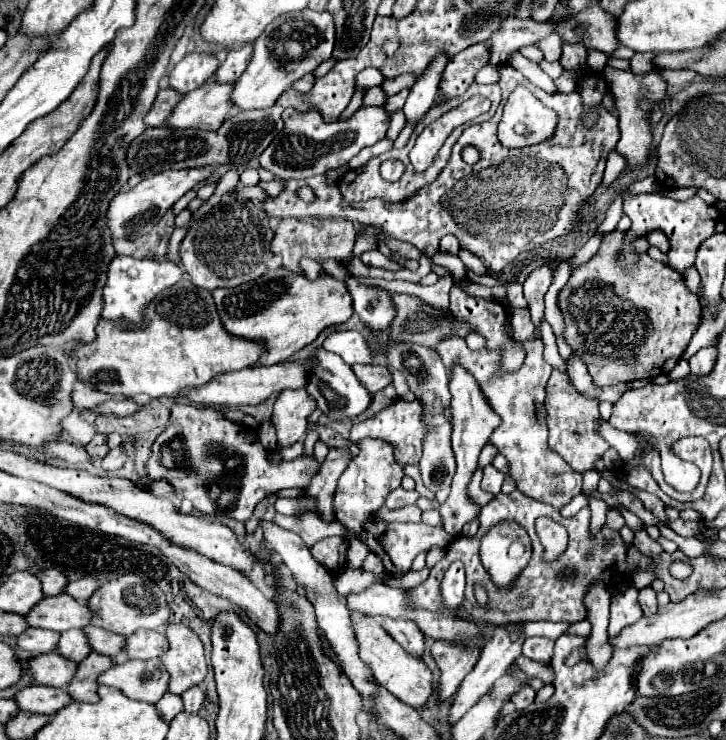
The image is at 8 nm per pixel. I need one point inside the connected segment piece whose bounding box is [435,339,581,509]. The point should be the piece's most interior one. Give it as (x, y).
(517, 397)

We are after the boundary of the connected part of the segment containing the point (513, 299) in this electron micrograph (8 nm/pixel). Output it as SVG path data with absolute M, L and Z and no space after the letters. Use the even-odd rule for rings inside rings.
M507 283L505 285L507 291L507 300L514 308L526 308L527 301L524 297L523 286L518 283Z

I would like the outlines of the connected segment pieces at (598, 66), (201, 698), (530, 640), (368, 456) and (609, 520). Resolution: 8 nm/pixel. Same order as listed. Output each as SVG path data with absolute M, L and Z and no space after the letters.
M587 50L588 57L587 57L587 64L595 71L601 71L606 66L607 57L604 53L601 53L597 50Z
M191 687L181 695L181 699L183 699L183 709L187 713L197 713L205 703L205 693L201 687Z
M527 637L523 643L523 655L547 665L553 657L553 641L545 637Z
M359 439L357 441L359 455L351 459L347 465L347 471L341 475L337 491L335 491L335 511L337 519L357 535L357 539L369 547L373 553L377 553L383 559L385 569L393 567L393 575L407 573L411 569L411 563L417 553L427 551L431 545L446 548L455 536L445 533L439 527L429 527L425 523L387 523L387 521L375 521L375 515L385 505L387 495L401 485L403 469L397 467L397 461L393 459L393 449L383 439Z
M609 509L605 524L609 527L609 529L619 531L619 529L625 525L625 519L623 519L623 515L621 515L617 509Z

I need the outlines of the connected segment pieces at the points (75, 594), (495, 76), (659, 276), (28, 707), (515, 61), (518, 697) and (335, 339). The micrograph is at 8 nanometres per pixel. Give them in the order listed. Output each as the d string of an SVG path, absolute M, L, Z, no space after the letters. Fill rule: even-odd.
M83 577L83 579L77 579L77 581L67 583L65 589L63 589L63 593L65 593L65 595L71 595L73 599L77 599L77 601L81 601L81 603L85 603L97 587L99 587L97 581L89 579L89 577Z
M489 65L489 67L483 67L477 77L475 77L477 83L483 83L483 85L489 85L489 83L497 83L499 81L499 69L495 65Z
M619 231L607 233L599 247L603 253L593 255L573 271L557 301L565 319L565 341L587 363L589 375L599 387L669 373L687 349L693 327L699 323L697 297L687 289L679 271L647 255L649 243L645 237L633 241L637 263L627 269L621 267L619 249L623 247L623 237Z
M29 685L17 691L13 697L17 707L23 711L41 715L53 715L63 705L67 705L71 699L67 691L53 689L53 687L41 687L41 685Z
M513 53L513 55L509 57L509 63L511 63L529 83L541 87L541 89L547 91L547 93L557 93L557 89L555 89L551 77L549 77L537 63L525 59L521 53Z
M523 685L517 693L513 693L511 703L515 705L515 709L525 709L533 703L533 699L535 699L535 691L529 685Z
M359 331L331 333L325 339L323 349L339 355L349 365L355 365L355 363L371 365L373 357L375 357L375 351L371 349L371 345L365 341L365 337Z

